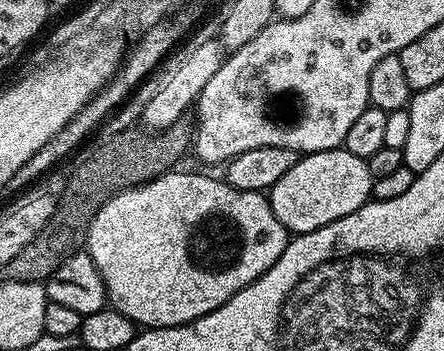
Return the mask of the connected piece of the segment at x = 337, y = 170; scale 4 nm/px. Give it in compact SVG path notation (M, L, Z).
M340 146L324 152L300 155L299 161L283 177L277 178L277 182L269 190L269 199L273 214L277 214L277 222L285 225L288 233L312 232L321 226L329 226L329 222L337 222L337 218L345 218L345 214L353 214L353 210L368 203L372 199L372 183L367 161L357 158L357 154L349 154L346 148Z

